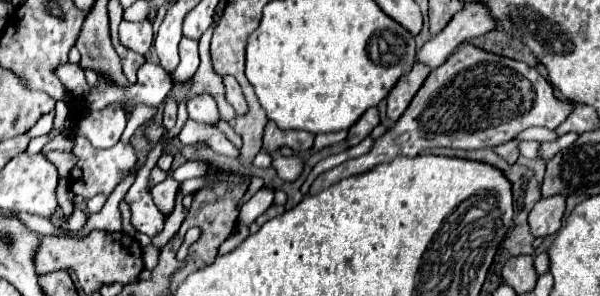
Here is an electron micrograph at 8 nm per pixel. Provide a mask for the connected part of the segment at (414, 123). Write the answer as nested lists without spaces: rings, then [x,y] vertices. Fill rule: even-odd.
[[[464,43],[446,59],[444,65],[430,71],[404,115],[382,137],[374,139],[374,145],[366,155],[348,159],[342,165],[320,173],[310,187],[310,193],[320,193],[344,177],[360,175],[362,171],[368,171],[398,155],[414,157],[430,147],[496,147],[512,141],[530,127],[556,129],[568,119],[574,107],[574,101],[558,99],[548,79],[528,63]]]

